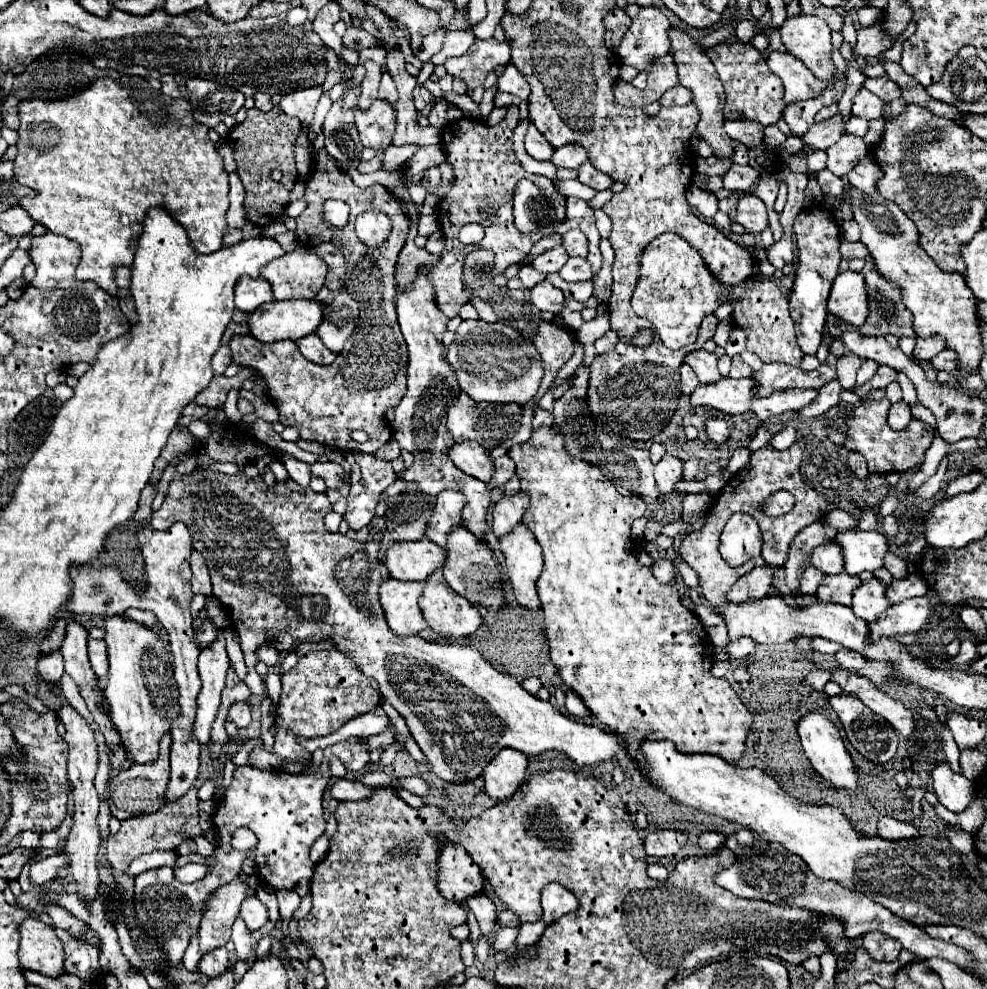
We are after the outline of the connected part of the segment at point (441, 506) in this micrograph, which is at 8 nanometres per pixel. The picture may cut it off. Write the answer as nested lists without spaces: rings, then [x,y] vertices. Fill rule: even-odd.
[[[443,490],[437,496],[435,512],[427,526],[427,538],[445,548],[449,530],[461,524],[461,510],[465,508],[465,496],[455,490]]]

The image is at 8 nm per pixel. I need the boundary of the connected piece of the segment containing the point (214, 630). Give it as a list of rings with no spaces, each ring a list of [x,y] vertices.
[[[209,618],[203,620],[203,624],[195,630],[195,636],[197,636],[197,644],[199,648],[205,648],[205,646],[211,646],[217,636],[219,636],[219,628],[215,626],[215,622],[211,622]]]

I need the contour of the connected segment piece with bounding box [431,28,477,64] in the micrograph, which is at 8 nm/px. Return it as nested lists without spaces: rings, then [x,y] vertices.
[[[471,28],[459,30],[459,32],[447,32],[443,50],[441,50],[437,56],[433,56],[431,62],[443,64],[445,58],[449,58],[449,56],[461,56],[461,54],[465,54],[465,52],[471,48],[471,44],[473,44],[475,40],[477,40],[477,38],[475,38],[475,34],[473,34]]]

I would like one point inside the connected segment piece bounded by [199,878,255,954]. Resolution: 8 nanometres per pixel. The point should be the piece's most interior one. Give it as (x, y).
(220, 913)

